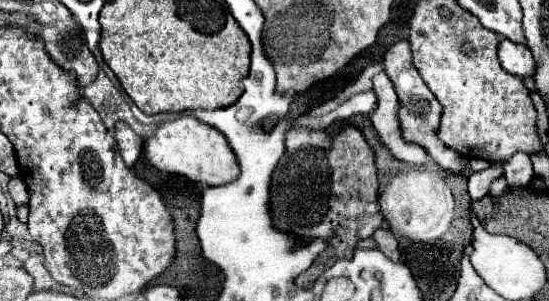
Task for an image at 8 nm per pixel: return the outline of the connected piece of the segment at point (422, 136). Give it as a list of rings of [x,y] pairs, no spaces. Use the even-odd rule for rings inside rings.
[[[398,41],[394,43],[386,55],[384,55],[384,71],[390,77],[390,81],[394,83],[394,89],[398,93],[400,99],[400,127],[402,127],[402,135],[406,137],[406,141],[418,143],[422,145],[428,155],[448,173],[458,173],[462,169],[462,161],[460,155],[456,151],[452,151],[450,147],[446,147],[438,137],[436,137],[436,129],[440,125],[440,103],[434,99],[434,95],[430,93],[430,89],[426,87],[426,83],[422,81],[422,77],[418,75],[414,63],[412,63],[412,55],[410,55],[410,45],[408,41]]]

